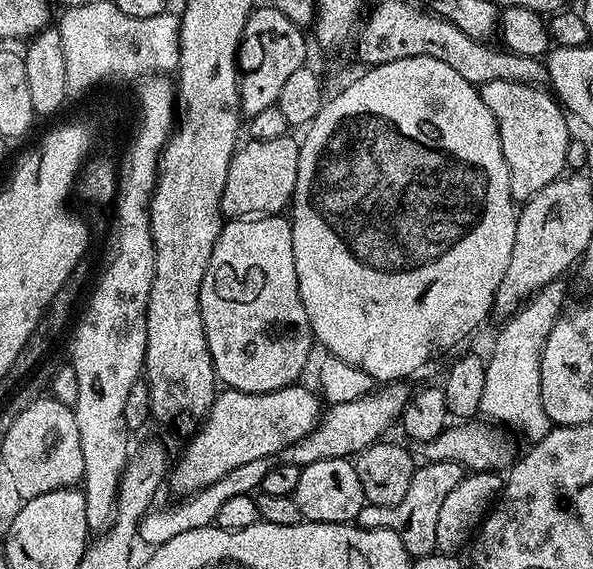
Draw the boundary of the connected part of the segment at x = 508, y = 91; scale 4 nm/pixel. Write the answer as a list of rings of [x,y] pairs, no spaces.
[[[486,81],[479,84],[478,90],[482,101],[486,101],[486,109],[490,109],[498,125],[502,157],[506,157],[510,173],[513,200],[527,201],[534,197],[534,193],[546,189],[550,181],[565,174],[568,166],[566,149],[570,138],[569,116],[551,90],[540,85],[531,87],[518,81]]]

